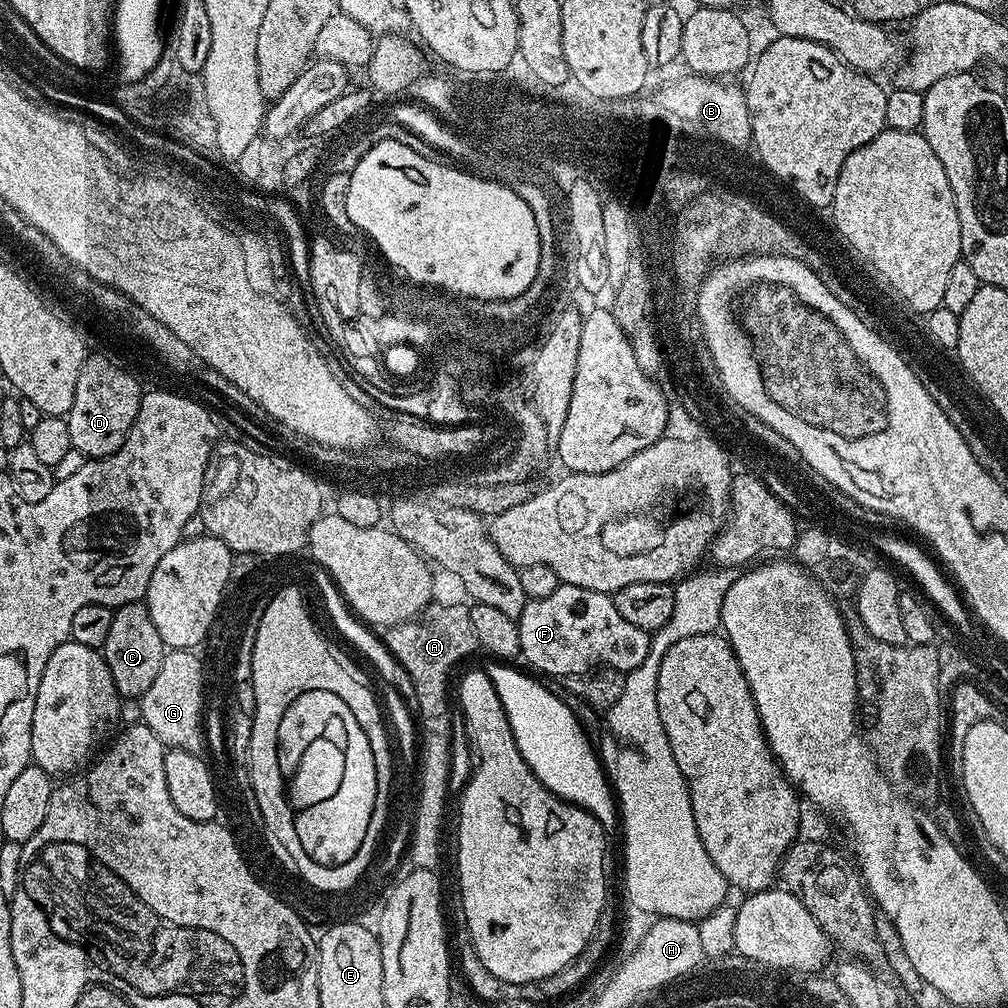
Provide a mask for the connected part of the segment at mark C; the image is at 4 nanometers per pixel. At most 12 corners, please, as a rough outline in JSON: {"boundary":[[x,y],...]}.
{"boundary":[[147,603],[113,611],[102,655],[121,697],[150,690],[162,634]]}

